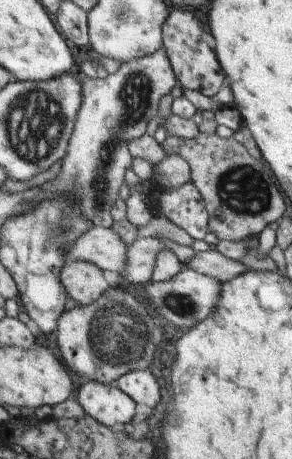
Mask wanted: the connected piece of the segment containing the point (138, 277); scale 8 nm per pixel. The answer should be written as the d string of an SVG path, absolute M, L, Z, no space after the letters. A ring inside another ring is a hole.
M157 237L137 240L137 242L129 245L127 266L125 266L121 275L133 284L141 283L145 285L151 282L157 266L157 256L165 250L169 249L165 248Z

